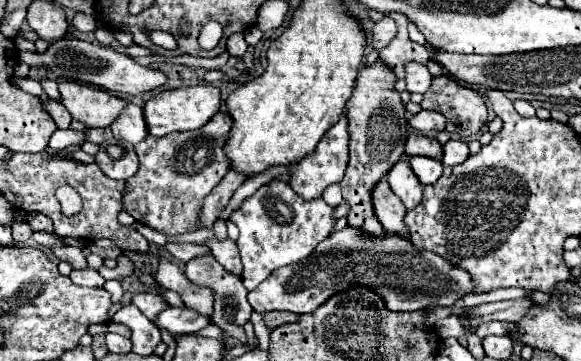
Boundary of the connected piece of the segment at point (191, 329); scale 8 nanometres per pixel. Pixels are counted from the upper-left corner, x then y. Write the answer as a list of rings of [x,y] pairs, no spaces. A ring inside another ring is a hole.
[[[166,307],[158,315],[156,325],[168,329],[172,335],[186,335],[186,333],[196,333],[202,327],[210,325],[210,319],[190,307],[182,307],[182,309],[180,307]]]

